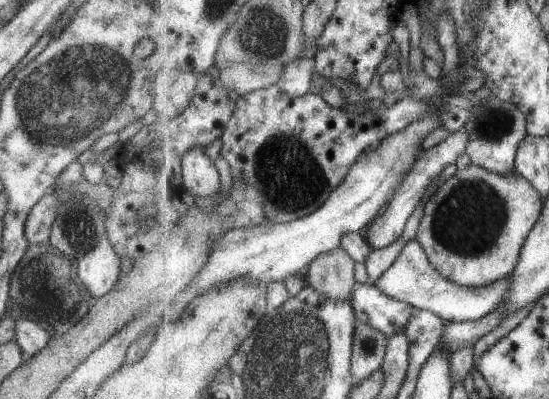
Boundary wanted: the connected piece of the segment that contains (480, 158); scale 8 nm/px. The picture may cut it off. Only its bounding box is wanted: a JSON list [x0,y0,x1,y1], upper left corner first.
[465,95,528,174]

